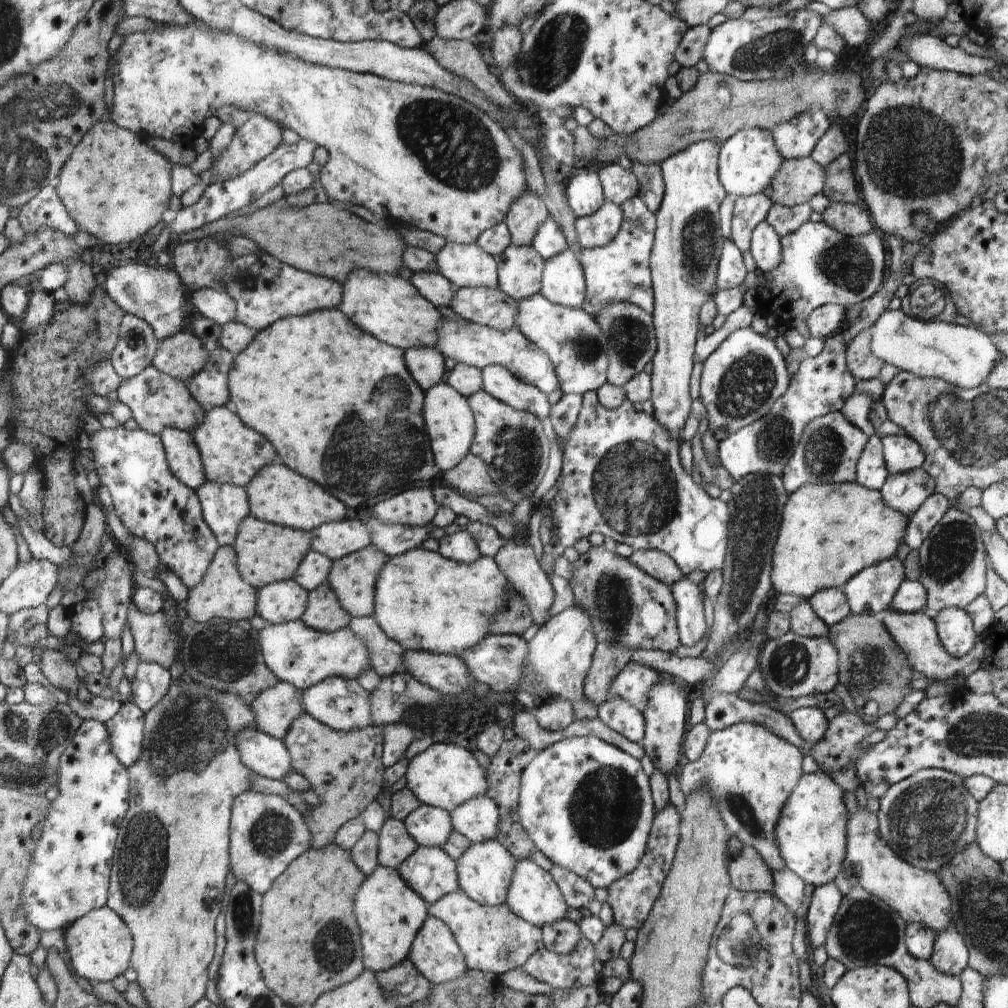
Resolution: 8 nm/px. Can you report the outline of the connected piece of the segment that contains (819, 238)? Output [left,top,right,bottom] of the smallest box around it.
[753,220,884,330]

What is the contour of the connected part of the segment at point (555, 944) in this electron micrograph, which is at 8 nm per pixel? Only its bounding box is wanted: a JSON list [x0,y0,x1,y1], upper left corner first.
[542,918,583,954]

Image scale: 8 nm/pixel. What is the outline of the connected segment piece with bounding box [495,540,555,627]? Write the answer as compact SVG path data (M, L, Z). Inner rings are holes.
M517 540L510 541L498 550L495 560L498 562L504 577L507 578L507 583L523 598L524 604L528 604L532 616L536 616L536 624L539 627L544 625L546 618L550 616L550 608L552 608L555 600L555 592L554 586L551 584L550 575L542 564L536 560L532 548L527 543L519 544Z

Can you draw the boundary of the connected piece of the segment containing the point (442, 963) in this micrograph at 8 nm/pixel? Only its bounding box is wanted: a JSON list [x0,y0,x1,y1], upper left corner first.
[409,914,467,985]

